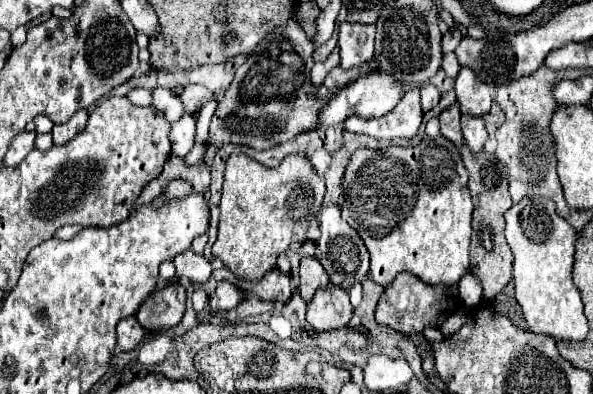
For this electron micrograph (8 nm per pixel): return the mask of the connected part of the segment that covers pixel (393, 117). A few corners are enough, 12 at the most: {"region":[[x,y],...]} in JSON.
{"region":[[419,88],[377,120],[351,118],[347,130],[377,140],[411,140],[417,136],[423,110]]}

